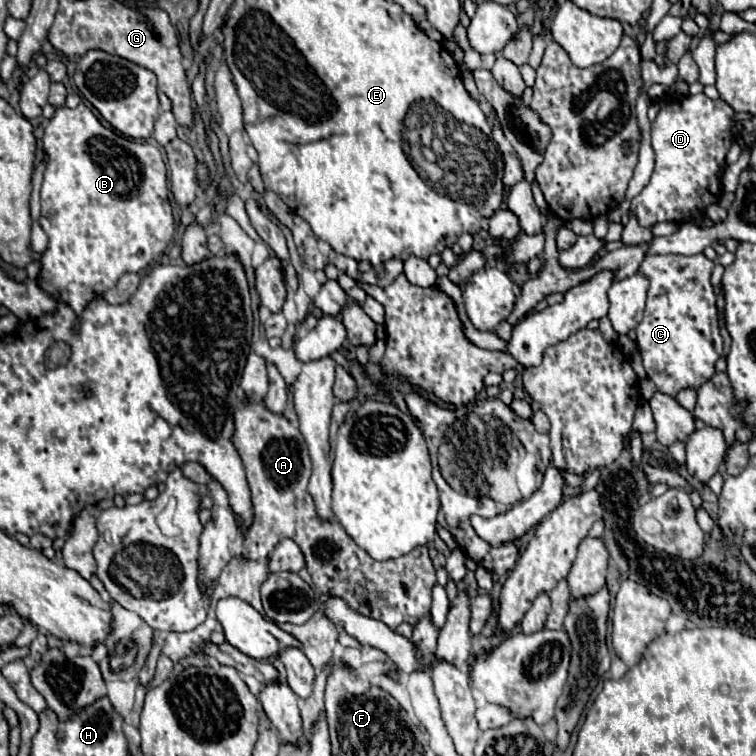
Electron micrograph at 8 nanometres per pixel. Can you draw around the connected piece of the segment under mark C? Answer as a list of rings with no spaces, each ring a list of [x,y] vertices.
[[[703,253],[685,257],[685,255],[647,255],[639,265],[639,273],[649,279],[645,317],[637,325],[637,347],[643,357],[643,367],[647,377],[657,385],[665,395],[675,397],[681,389],[699,389],[705,381],[715,375],[715,363],[723,355],[723,337],[717,325],[717,307],[715,307],[715,289],[711,285],[711,271],[715,263],[709,261]]]

